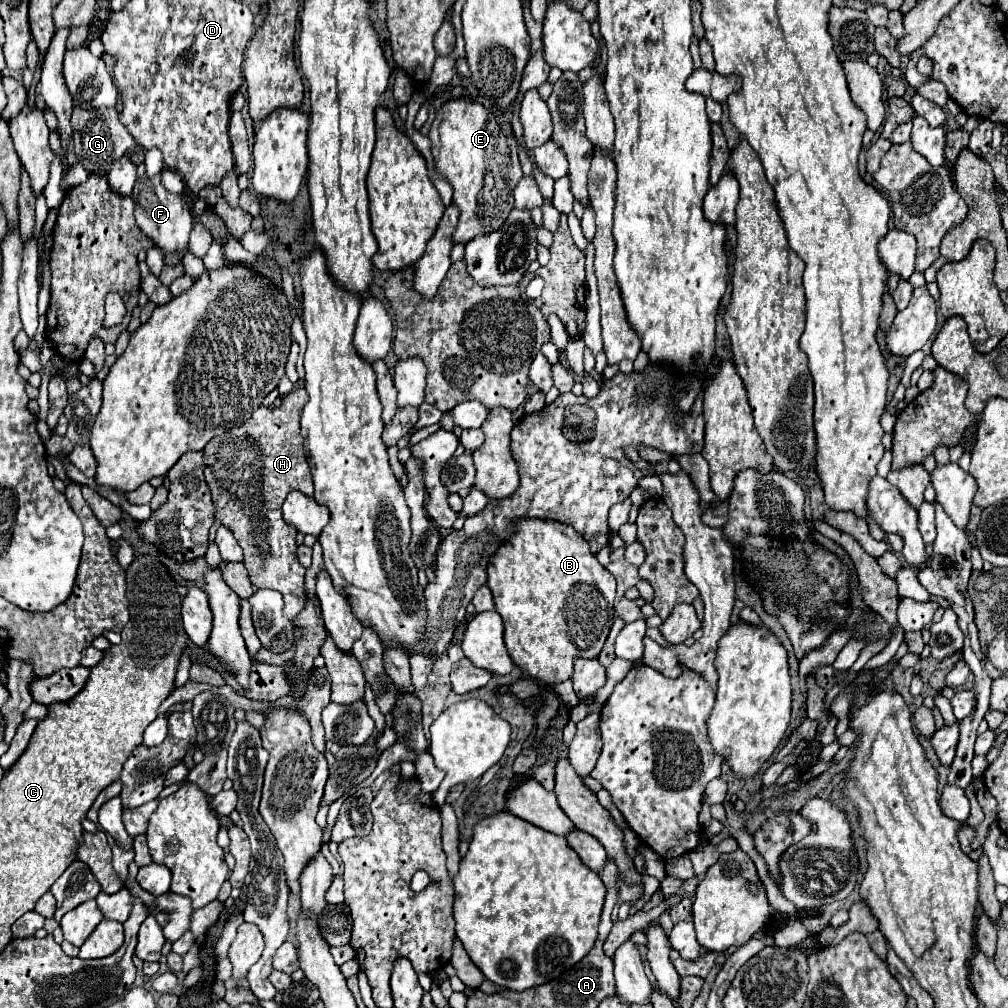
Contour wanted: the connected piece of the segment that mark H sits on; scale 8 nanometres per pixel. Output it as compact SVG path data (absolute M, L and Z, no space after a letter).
M294 388L290 394L282 398L280 408L260 406L256 412L252 412L250 420L246 420L238 428L232 428L212 438L204 448L204 476L214 500L216 520L220 520L222 526L226 526L242 546L244 550L242 564L248 570L248 578L252 586L272 588L284 596L284 616L288 620L294 620L300 614L300 610L306 606L306 594L304 594L306 570L296 560L296 542L294 542L296 530L288 526L282 516L282 504L288 492L298 490L307 496L314 495L312 474L300 436L300 412L306 402L308 402L306 390Z

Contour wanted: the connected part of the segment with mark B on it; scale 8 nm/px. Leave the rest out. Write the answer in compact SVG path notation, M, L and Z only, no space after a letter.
M542 518L514 520L512 536L488 562L488 586L494 594L496 612L504 618L504 642L520 666L542 684L558 684L572 676L574 656L596 658L614 624L616 578L596 560L588 542L568 524Z

